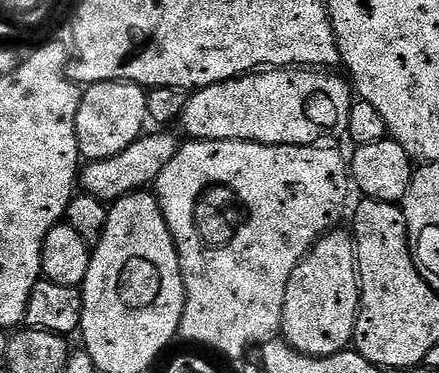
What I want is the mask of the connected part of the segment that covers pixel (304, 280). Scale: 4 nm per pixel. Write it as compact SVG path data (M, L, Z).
M330 231L299 262L287 282L280 335L305 356L330 356L353 343L353 327L361 307L361 281L357 278L357 249L348 231Z

